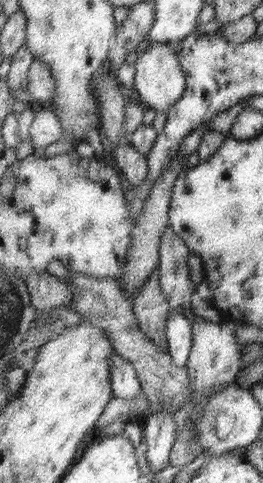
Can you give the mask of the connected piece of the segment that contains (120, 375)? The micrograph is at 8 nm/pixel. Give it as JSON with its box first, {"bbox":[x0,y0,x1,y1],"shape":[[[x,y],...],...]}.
{"bbox":[109,353,143,399],"shape":[[[119,353],[111,357],[109,380],[113,384],[113,395],[123,399],[137,399],[143,391],[143,382],[137,374],[137,368]]]}

